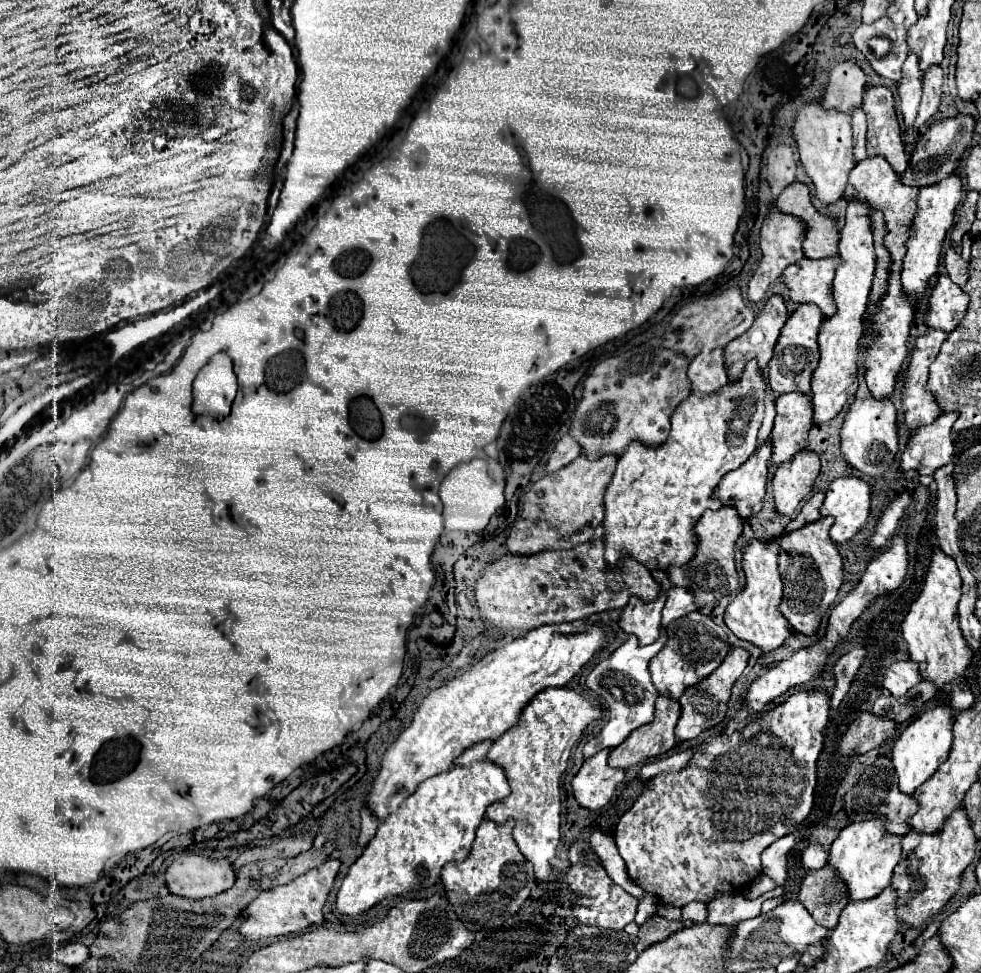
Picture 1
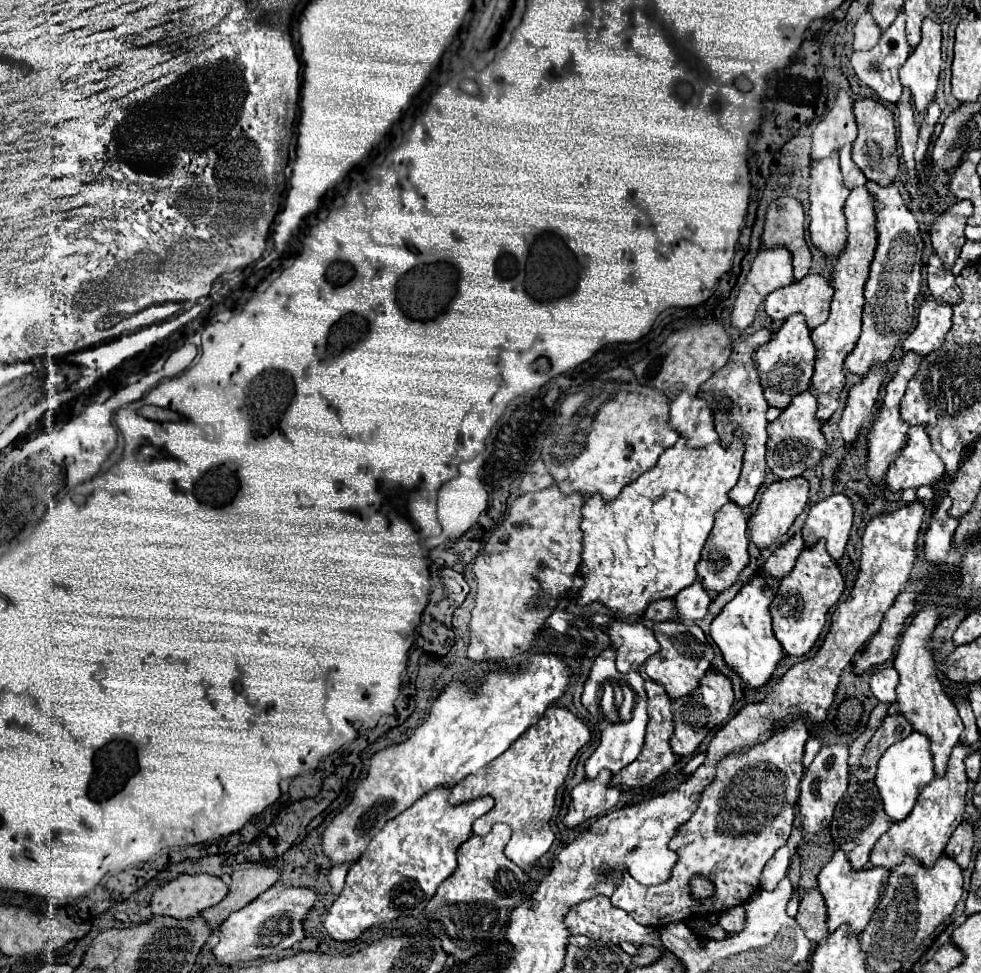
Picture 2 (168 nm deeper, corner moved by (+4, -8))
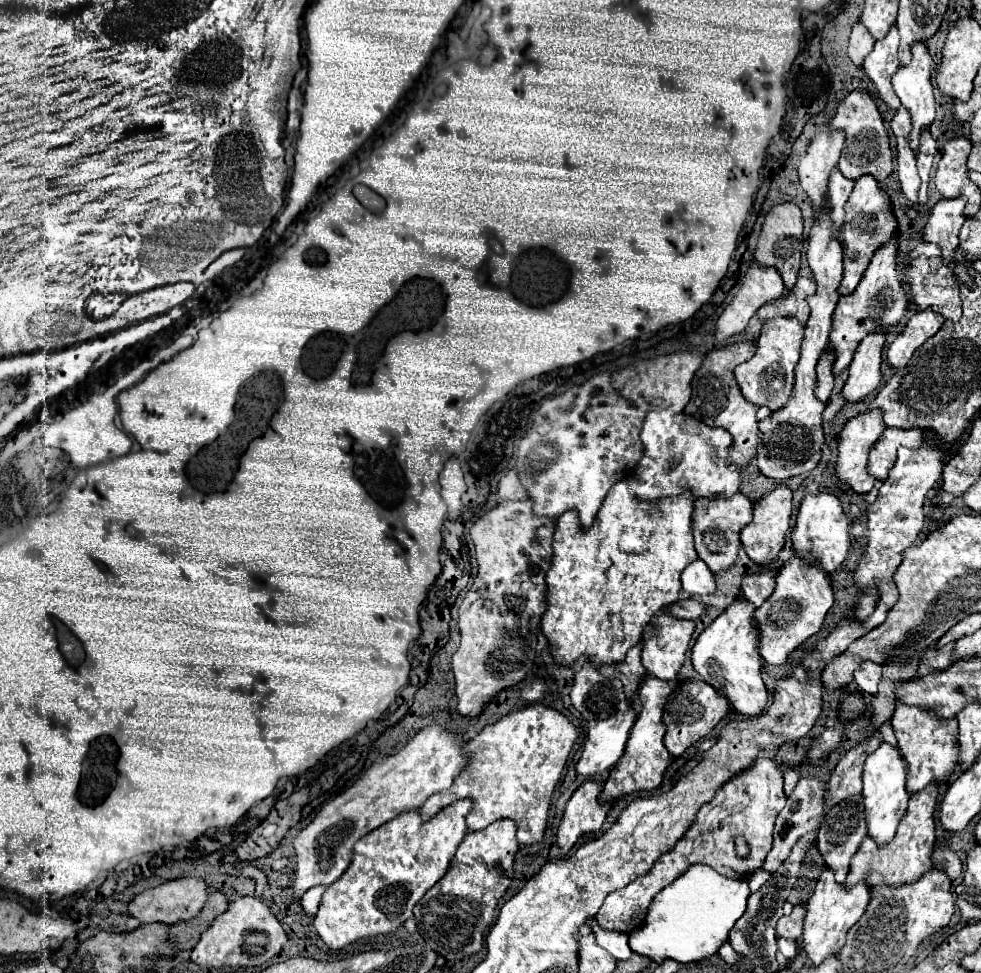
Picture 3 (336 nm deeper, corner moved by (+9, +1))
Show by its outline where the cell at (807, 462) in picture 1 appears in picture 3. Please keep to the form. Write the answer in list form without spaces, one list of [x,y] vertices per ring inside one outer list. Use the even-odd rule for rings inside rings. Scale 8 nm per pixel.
[[[778,484],[774,490],[764,494],[754,504],[754,518],[740,532],[740,540],[744,544],[744,550],[754,562],[768,564],[768,562],[776,560],[776,554],[784,546],[784,538],[790,528],[790,514],[792,514],[792,490],[784,484]]]

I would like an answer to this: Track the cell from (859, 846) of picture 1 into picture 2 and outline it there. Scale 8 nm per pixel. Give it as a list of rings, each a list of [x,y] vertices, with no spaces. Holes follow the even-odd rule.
[[[835,851],[833,859],[819,873],[819,891],[827,907],[827,935],[841,925],[849,925],[849,933],[861,933],[871,919],[881,891],[889,879],[889,871],[883,867],[867,867],[861,871],[851,871],[851,865],[843,851]]]

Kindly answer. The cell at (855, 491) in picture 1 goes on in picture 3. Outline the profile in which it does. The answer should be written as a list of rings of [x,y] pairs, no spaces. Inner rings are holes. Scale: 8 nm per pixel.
[[[820,492],[814,496],[802,498],[796,526],[792,530],[792,544],[794,544],[794,550],[806,562],[818,562],[830,574],[844,562],[844,558],[850,550],[850,536],[848,536],[848,518],[842,510],[838,496],[828,494],[828,492]]]

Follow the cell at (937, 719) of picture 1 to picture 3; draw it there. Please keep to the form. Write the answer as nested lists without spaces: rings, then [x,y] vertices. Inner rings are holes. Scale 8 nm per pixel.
[[[882,742],[880,748],[866,758],[862,780],[864,780],[862,796],[864,796],[864,806],[866,806],[868,834],[878,844],[886,844],[886,842],[890,842],[894,838],[898,822],[906,814],[908,800],[910,800],[910,792],[906,790],[908,764],[906,764],[904,756],[900,754],[900,748],[888,744],[888,742]]]

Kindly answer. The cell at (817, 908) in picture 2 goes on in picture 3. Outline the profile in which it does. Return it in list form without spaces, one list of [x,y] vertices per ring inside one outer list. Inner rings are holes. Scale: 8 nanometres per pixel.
[[[798,904],[798,906],[794,906],[794,910],[792,910],[792,914],[790,914],[790,916],[782,916],[782,918],[778,920],[776,934],[778,934],[778,936],[792,938],[792,940],[798,940],[798,938],[802,938],[804,916],[806,916],[806,906],[804,906],[804,904]]]

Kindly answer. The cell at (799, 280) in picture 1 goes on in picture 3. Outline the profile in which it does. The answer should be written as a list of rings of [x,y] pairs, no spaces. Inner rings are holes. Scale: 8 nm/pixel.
[[[798,278],[796,286],[792,290],[786,290],[784,296],[770,300],[758,310],[758,318],[770,320],[774,316],[794,316],[800,324],[806,324],[810,316],[810,306],[808,306],[808,296],[816,292],[816,282],[808,278]]]

